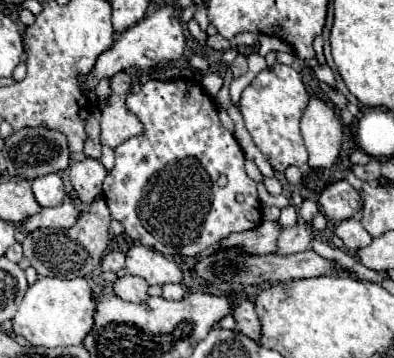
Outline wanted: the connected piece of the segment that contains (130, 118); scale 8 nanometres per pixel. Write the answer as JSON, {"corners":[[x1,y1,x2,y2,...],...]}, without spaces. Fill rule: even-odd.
{"corners":[[118,72,110,82,112,96,104,104,100,102,100,142,102,146,116,148,124,140,138,136,144,132,142,122,126,108,126,96,130,92,130,76,126,72]]}

